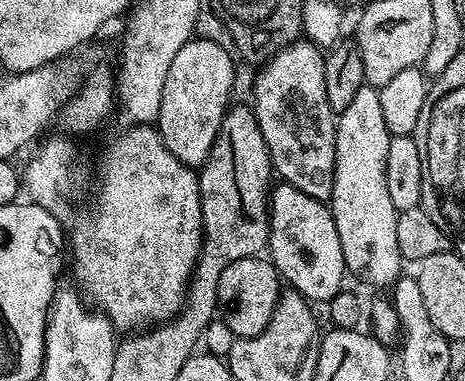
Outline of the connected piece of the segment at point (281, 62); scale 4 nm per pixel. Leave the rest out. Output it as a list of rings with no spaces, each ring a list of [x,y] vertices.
[[[305,39],[293,41],[255,72],[252,100],[273,172],[317,201],[332,195],[336,167],[336,114],[328,107],[328,91],[324,91],[325,66],[319,46]]]

